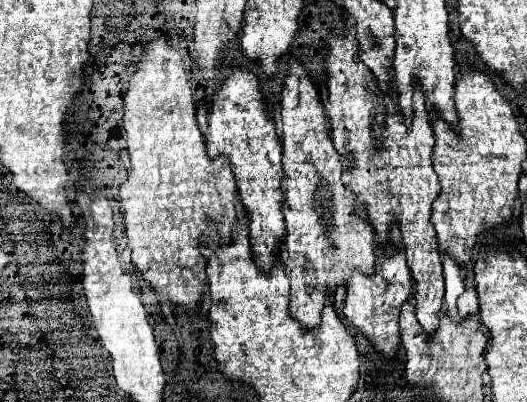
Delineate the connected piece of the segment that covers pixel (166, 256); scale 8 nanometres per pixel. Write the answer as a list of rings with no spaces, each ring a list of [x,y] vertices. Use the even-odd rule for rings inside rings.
[[[152,39],[146,41],[142,47],[142,57],[136,63],[136,71],[130,75],[130,85],[124,93],[124,129],[126,129],[126,137],[128,137],[128,155],[130,155],[130,169],[128,169],[128,177],[126,181],[120,185],[120,203],[122,203],[122,217],[124,217],[124,227],[126,227],[126,237],[128,237],[128,247],[132,249],[132,263],[136,265],[136,269],[142,273],[142,277],[158,291],[160,295],[160,303],[170,303],[170,305],[180,305],[186,309],[194,309],[204,293],[204,283],[206,283],[206,259],[200,255],[200,243],[208,245],[208,247],[216,247],[222,243],[228,243],[230,239],[230,227],[236,221],[236,179],[230,167],[230,161],[226,155],[218,155],[218,157],[208,157],[206,153],[206,143],[204,137],[200,133],[198,121],[196,121],[196,105],[192,99],[192,89],[188,83],[188,75],[182,63],[180,53],[172,47],[170,39]]]

